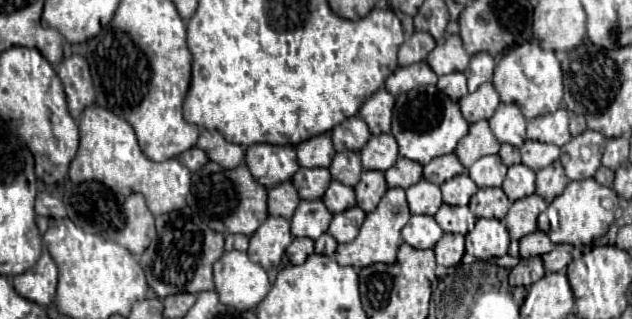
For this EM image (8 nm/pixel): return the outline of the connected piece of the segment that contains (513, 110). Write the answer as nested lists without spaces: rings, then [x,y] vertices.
[[[501,104],[497,108],[497,112],[493,114],[493,118],[489,120],[491,132],[495,134],[495,138],[503,144],[511,144],[521,148],[523,142],[527,140],[525,136],[525,116],[521,114],[521,108],[517,104]]]

